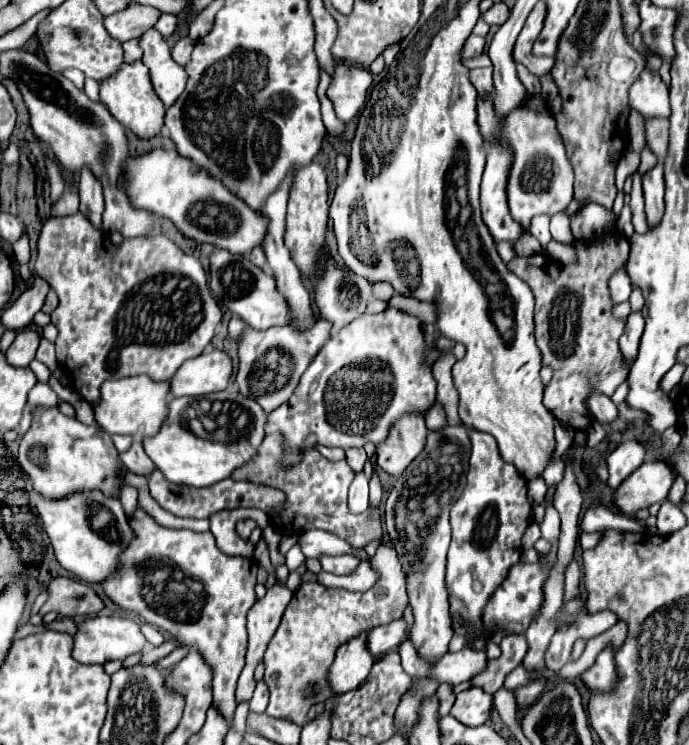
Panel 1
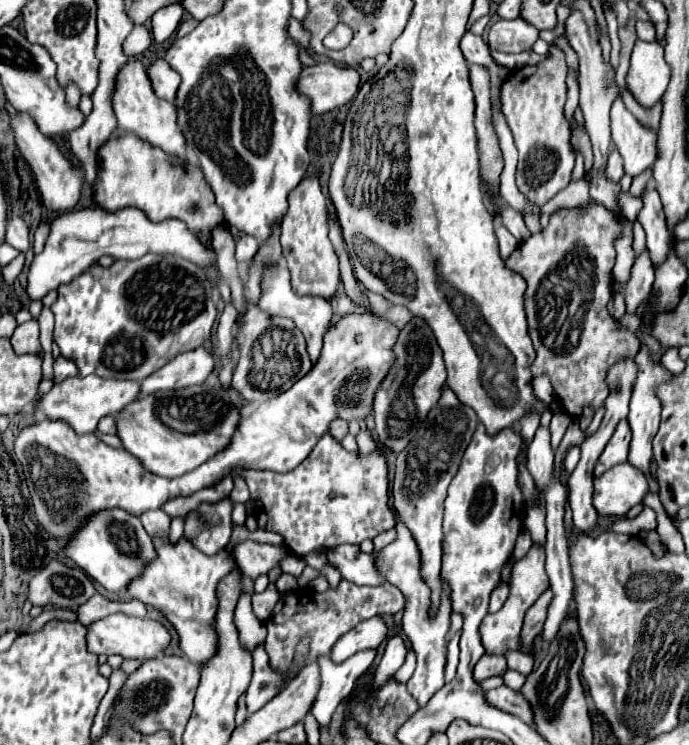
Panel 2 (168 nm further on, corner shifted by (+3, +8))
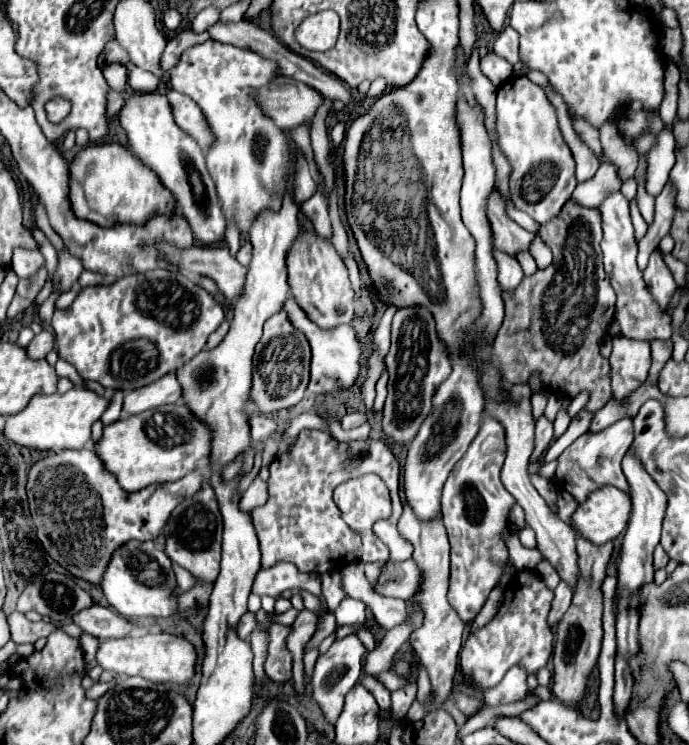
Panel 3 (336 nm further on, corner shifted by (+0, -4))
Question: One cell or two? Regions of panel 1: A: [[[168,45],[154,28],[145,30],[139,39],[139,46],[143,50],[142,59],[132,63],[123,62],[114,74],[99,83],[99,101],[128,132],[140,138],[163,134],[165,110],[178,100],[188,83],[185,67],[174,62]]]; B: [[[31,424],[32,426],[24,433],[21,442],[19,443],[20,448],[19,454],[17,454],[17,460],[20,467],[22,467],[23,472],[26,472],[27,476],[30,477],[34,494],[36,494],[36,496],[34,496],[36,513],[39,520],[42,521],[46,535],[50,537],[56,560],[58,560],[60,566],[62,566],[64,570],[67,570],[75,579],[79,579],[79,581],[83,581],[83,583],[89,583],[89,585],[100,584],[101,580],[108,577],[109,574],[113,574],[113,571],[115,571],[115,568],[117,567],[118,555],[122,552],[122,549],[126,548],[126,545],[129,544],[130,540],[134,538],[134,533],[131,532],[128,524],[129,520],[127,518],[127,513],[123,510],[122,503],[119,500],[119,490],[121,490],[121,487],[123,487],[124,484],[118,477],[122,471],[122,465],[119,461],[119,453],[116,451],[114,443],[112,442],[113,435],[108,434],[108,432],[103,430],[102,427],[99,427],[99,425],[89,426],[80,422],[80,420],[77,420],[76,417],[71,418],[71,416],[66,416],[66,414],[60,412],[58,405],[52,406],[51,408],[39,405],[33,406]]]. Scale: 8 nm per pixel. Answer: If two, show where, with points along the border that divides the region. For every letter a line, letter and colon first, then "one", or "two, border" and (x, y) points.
A: two, border (142, 59), (141, 61), (148, 69), (151, 84), (157, 96), (166, 107)
B: two, border (36, 494), (58, 497), (74, 490), (97, 487), (107, 495), (118, 497)

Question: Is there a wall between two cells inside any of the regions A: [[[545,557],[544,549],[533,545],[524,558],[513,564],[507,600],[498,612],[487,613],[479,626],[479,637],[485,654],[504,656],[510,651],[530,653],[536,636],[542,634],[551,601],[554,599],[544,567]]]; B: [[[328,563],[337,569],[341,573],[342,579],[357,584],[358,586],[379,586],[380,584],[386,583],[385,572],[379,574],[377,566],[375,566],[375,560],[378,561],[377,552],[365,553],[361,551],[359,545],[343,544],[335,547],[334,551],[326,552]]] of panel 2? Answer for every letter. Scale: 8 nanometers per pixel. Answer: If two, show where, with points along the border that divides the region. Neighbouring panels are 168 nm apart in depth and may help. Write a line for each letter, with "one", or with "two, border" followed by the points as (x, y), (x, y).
A: two, border (549, 589), (530, 606), (524, 615), (521, 628), (522, 650)
B: one

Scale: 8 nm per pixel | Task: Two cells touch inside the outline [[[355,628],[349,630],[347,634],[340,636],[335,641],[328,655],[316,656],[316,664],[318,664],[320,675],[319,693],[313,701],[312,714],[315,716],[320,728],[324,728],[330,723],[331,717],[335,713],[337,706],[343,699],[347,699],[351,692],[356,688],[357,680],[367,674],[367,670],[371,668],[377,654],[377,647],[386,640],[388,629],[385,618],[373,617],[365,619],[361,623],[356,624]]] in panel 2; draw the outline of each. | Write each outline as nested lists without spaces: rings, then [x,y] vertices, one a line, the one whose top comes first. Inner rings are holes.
[[[373,617],[356,624],[347,634],[340,636],[328,652],[332,662],[340,663],[363,649],[377,649],[386,640],[388,629],[385,618]]]
[[[377,649],[359,650],[359,652],[355,652],[353,656],[340,663],[332,662],[328,655],[316,656],[316,664],[318,664],[320,675],[320,687],[319,693],[315,701],[313,701],[312,714],[315,716],[320,728],[324,728],[330,723],[331,717],[335,713],[337,706],[340,705],[340,702],[352,694],[351,692],[356,688],[357,680],[367,674],[367,670],[371,668],[375,660],[375,654],[377,654]]]

